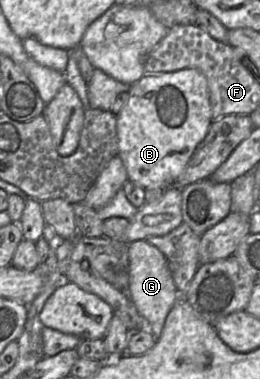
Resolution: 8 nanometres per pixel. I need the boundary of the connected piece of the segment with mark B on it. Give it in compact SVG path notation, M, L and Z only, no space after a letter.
M198 69L146 73L131 85L128 100L116 117L118 156L126 168L128 179L144 189L173 186L213 122L207 79Z

